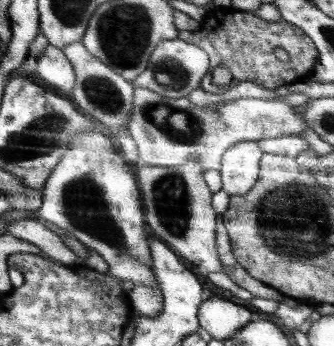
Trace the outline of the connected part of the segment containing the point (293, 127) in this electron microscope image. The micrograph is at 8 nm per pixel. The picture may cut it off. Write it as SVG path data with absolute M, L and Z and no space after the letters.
M135 86L134 112L128 120L136 149L136 169L146 166L179 166L186 161L197 161L203 171L220 169L224 153L240 141L259 141L273 137L299 135L309 128L303 113L294 111L286 100L241 97L221 101L219 105L198 107L187 97L172 99L164 97L144 86Z

